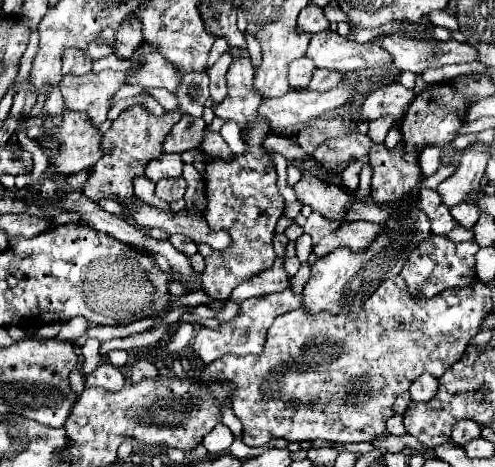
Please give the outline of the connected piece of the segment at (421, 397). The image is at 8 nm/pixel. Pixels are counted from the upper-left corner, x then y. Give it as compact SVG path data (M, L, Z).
M421 375L421 377L411 385L411 389L409 389L411 399L413 399L413 401L421 401L421 403L431 401L431 399L435 397L435 393L437 393L437 385L439 385L439 381L437 381L433 375Z

